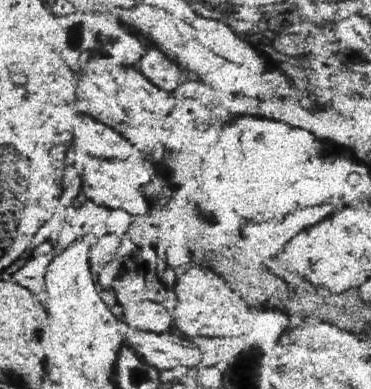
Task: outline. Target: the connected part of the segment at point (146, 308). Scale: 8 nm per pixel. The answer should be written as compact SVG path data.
M140 302L140 304L130 304L124 308L126 314L126 324L142 330L142 332L170 332L172 324L174 324L174 316L172 310L168 310L166 306L160 306L158 302Z

